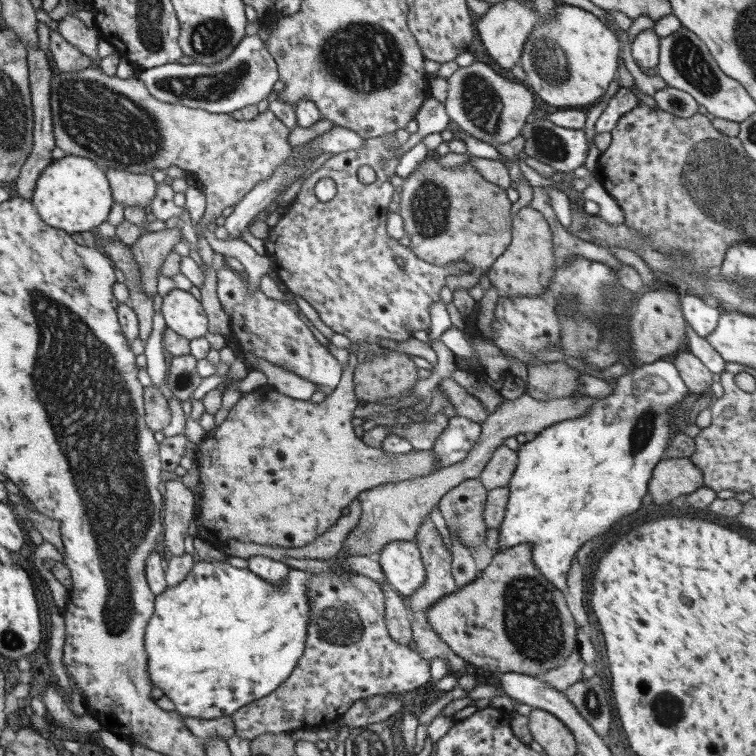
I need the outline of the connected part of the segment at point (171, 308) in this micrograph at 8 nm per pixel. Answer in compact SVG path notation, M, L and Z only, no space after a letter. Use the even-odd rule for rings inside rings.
M173 289L164 296L161 313L168 328L194 340L208 333L208 317L201 302L186 290Z

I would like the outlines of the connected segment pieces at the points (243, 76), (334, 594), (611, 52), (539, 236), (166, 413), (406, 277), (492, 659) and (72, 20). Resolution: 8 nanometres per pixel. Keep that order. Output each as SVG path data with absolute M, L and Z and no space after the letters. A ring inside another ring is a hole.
M257 34L246 35L230 56L217 64L169 63L139 69L136 77L144 82L152 97L160 102L182 104L216 114L229 114L245 106L257 105L268 98L279 80L279 73L276 61L266 49L263 35Z
M321 573L308 583L309 598L308 635L305 649L294 667L294 672L268 696L245 704L231 714L235 734L254 740L262 734L292 734L307 728L317 729L330 721L336 721L357 700L389 693L406 693L431 681L431 663L420 654L398 644L389 634L385 624L385 594L380 584L359 573L343 576Z
M558 1L556 18L550 22L539 20L526 40L520 61L526 76L523 84L550 106L592 106L614 80L621 49L614 32L592 12Z
M529 205L512 217L512 240L491 264L489 278L499 297L542 296L550 286L560 260L555 258L553 234L544 215Z
M154 384L143 387L145 421L152 432L163 431L171 421L171 410L168 400Z
M390 133L384 137L366 139L364 148L360 150L348 150L328 158L302 183L302 188L287 206L281 221L270 228L268 237L263 240L265 254L271 258L273 270L281 278L281 282L292 295L307 300L326 326L349 338L351 343L347 350L353 361L362 355L364 342L373 344L379 338L404 342L412 338L416 330L429 331L430 305L440 301L440 292L449 285L452 276L458 277L472 268L471 264L463 260L447 263L445 266L420 260L410 247L400 244L397 239L388 235L386 220L391 212L388 204L397 196L397 189L390 183L390 178L396 175L399 159L395 153L400 146L396 134ZM386 140L390 140L390 148L386 148ZM360 166L371 166L377 174L376 180L370 184L360 182ZM324 177L332 178L337 184L337 193L328 202L320 202L314 194L315 184ZM396 257L404 260L404 269L394 261Z
M522 543L498 551L479 578L427 608L430 628L469 664L494 672L517 672L536 677L538 672L548 672L564 664L567 656L577 650L574 618L566 608L564 594L534 566L532 547L530 543Z
M68 6L68 9L68 16L58 22L57 30L59 34L77 50L94 60L95 65L97 65L98 60L100 60L98 56L99 34L96 34L95 29L87 28L82 20L76 18L75 13L77 11L70 9L70 6Z

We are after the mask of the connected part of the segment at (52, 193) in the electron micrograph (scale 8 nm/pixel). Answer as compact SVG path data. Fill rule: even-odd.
M67 155L54 160L38 177L31 202L36 207L40 218L68 234L95 232L108 220L112 205L115 203L106 170L92 160L80 156Z

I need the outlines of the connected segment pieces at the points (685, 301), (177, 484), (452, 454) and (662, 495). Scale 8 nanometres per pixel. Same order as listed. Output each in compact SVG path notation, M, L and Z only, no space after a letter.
M682 295L681 309L696 334L708 336L718 324L722 309L712 302L698 296Z
M181 480L165 481L165 489L162 514L164 522L164 544L166 544L166 548L171 552L172 556L184 555L184 541L186 536L188 536L189 525L193 520L196 497L194 497L194 492L186 487Z
M456 415L449 419L432 448L437 458L437 468L433 472L464 460L478 442L480 433L481 424L465 416Z
M662 458L654 467L647 493L656 504L670 504L682 494L692 494L703 486L702 471L689 458Z

